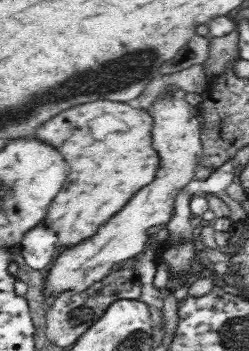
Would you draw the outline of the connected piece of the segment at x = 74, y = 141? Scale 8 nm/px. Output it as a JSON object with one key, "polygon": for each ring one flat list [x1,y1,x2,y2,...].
{"polygon":[[100,99,74,105,36,129,40,141,62,151,70,171,64,189,54,197,44,219,58,233,59,249,94,235,108,217,118,213,144,185,156,179,160,155,152,147,152,121,149,110]]}

